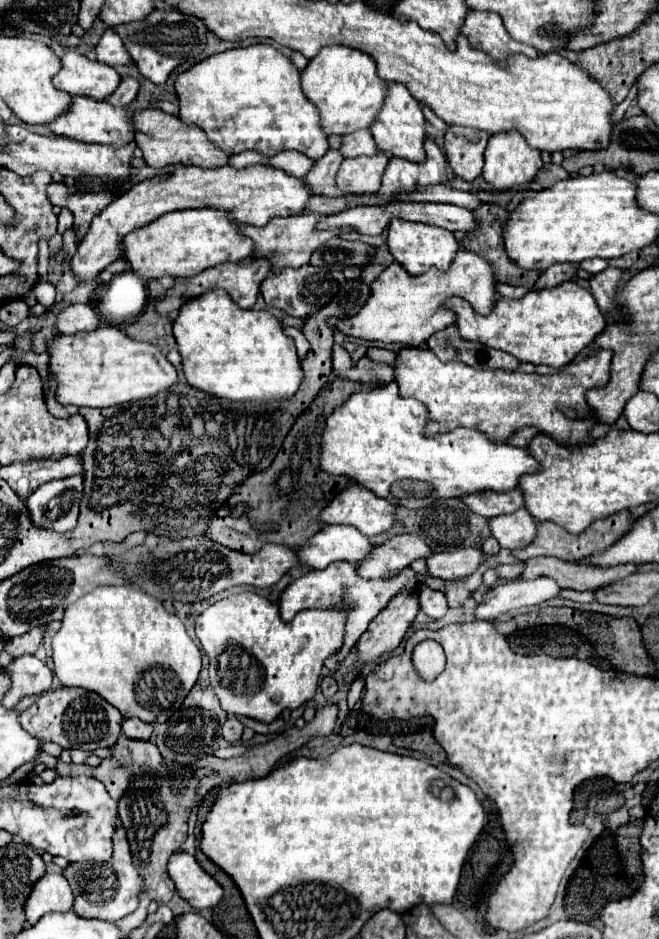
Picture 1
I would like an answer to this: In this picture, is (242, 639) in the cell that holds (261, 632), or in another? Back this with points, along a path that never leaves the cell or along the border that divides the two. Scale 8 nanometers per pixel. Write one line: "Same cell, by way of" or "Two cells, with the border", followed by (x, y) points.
Same cell, by way of (245, 624)

